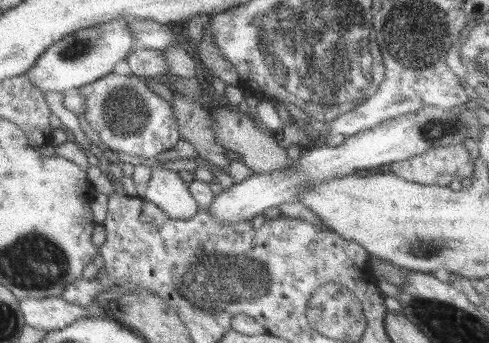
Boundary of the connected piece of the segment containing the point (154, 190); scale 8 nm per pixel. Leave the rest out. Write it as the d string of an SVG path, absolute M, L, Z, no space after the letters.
M160 166L152 167L142 199L154 203L170 218L176 220L189 219L199 210L178 173Z

